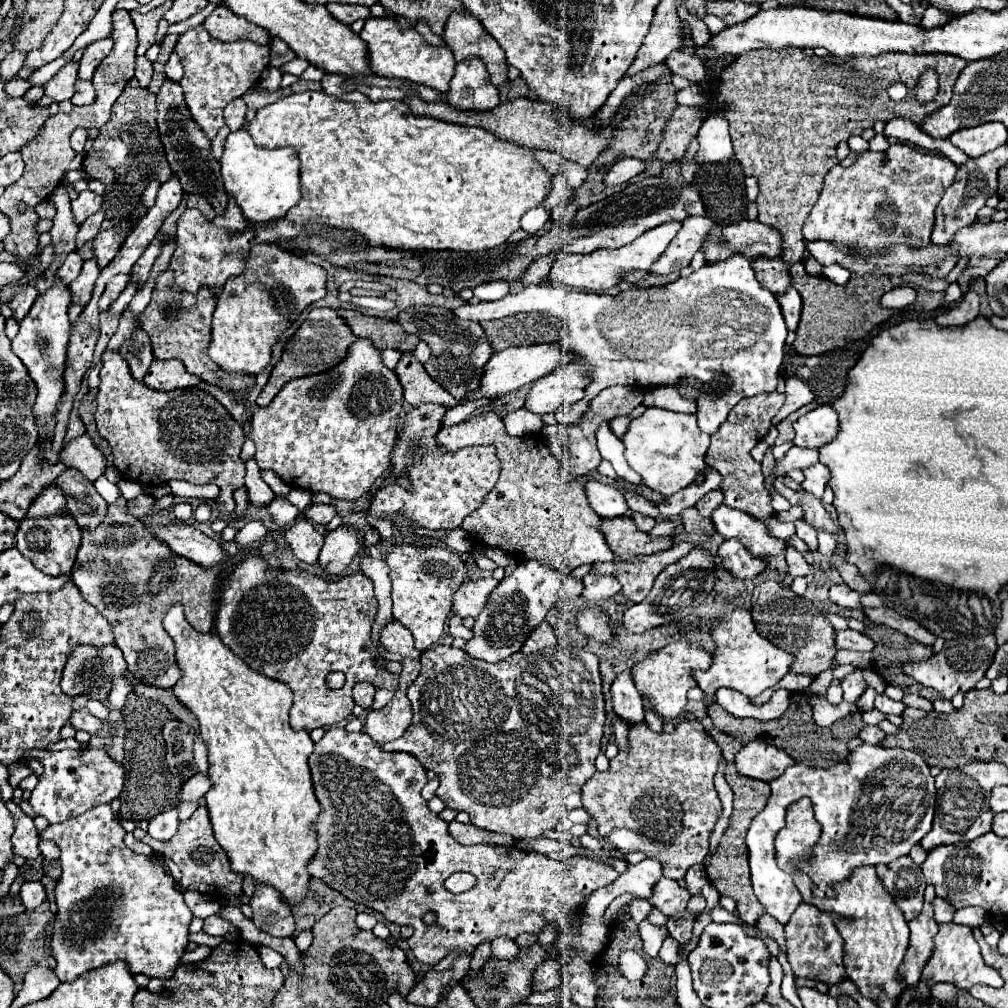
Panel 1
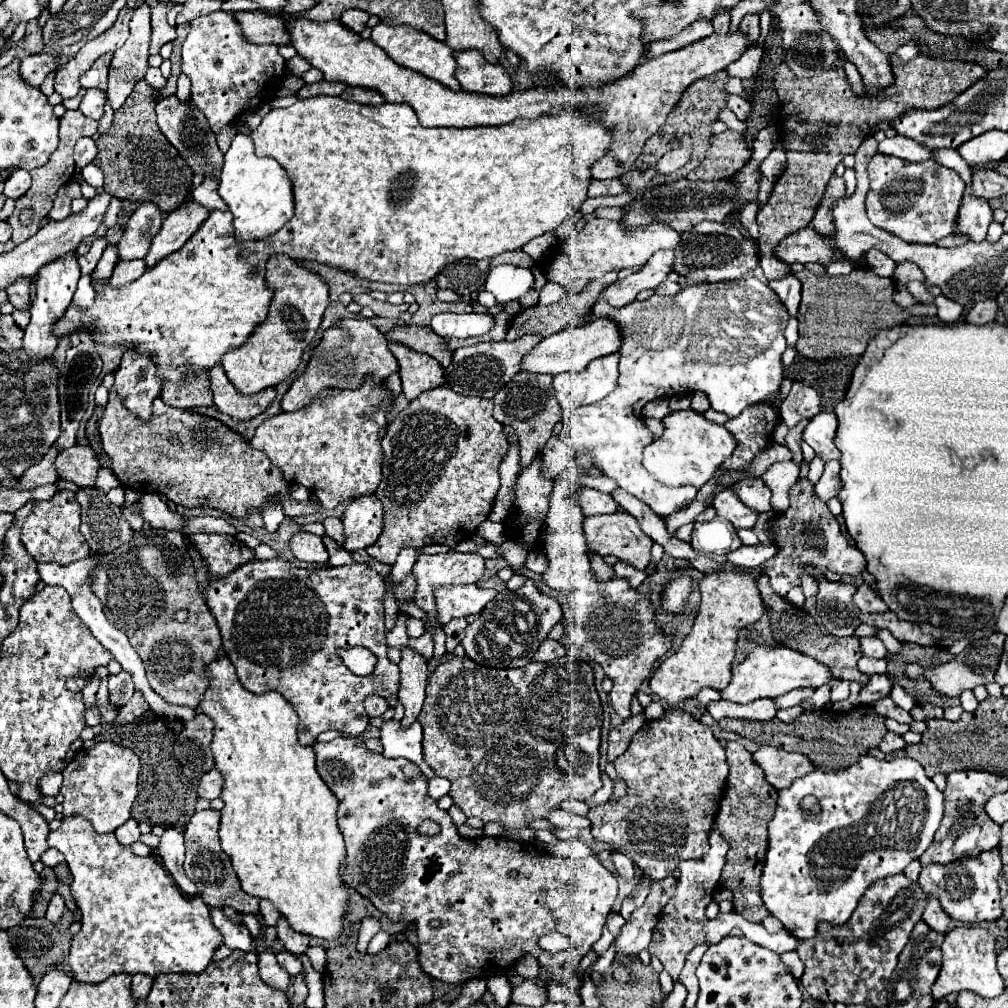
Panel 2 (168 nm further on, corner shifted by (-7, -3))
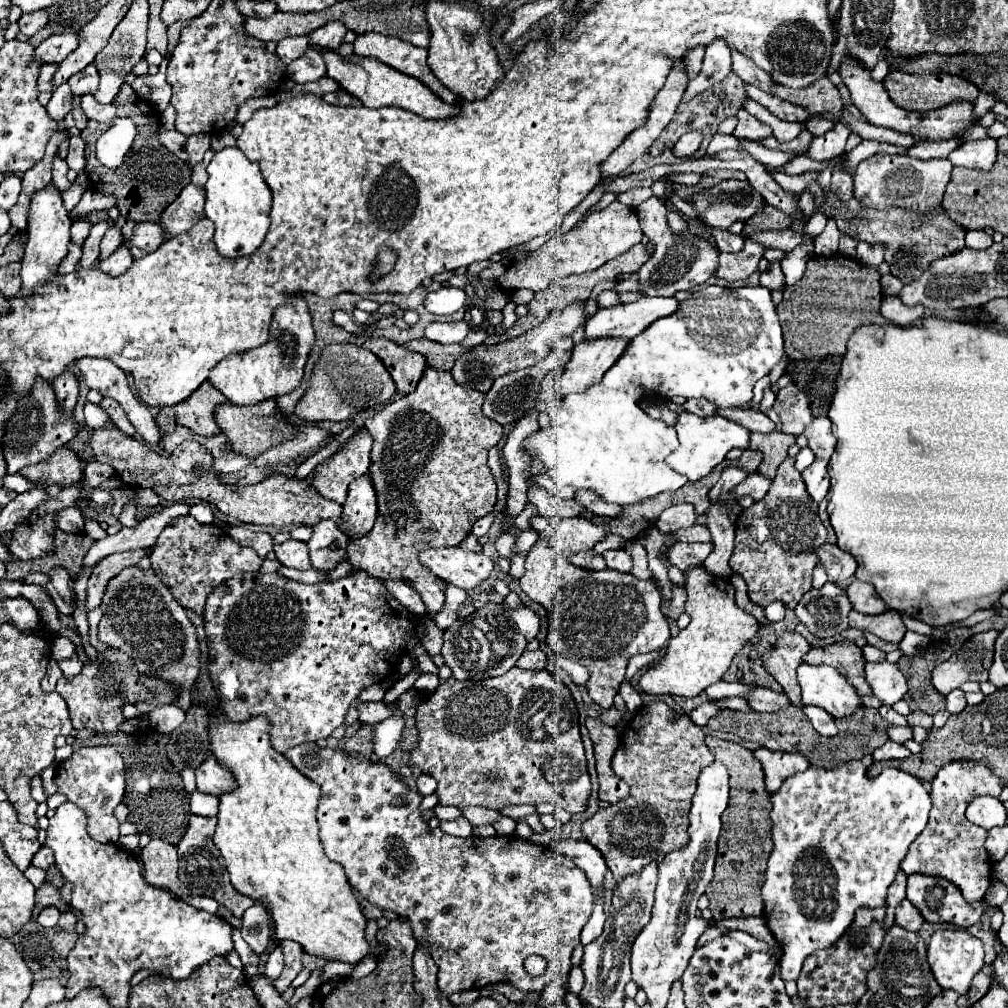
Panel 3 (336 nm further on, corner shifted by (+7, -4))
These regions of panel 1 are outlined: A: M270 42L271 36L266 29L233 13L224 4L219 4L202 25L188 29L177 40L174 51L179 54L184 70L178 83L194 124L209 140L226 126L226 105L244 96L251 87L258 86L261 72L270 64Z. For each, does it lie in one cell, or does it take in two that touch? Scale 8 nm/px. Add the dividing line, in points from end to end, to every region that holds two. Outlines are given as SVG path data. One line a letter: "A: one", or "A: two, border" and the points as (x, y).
A: two, border (202, 25), (213, 37), (220, 40), (248, 39), (257, 44), (269, 44)

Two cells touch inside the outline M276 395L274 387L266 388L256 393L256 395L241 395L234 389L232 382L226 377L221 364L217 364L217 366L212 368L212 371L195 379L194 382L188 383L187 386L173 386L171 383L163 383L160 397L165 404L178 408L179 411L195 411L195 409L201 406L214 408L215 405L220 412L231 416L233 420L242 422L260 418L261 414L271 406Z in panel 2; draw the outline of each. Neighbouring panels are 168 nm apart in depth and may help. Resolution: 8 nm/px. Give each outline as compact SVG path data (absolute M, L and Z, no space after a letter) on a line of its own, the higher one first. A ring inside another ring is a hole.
M217 364L206 375L211 380L216 408L239 422L260 418L261 414L271 406L277 395L274 387L266 388L256 395L241 395L226 377L221 364Z
M206 374L188 383L187 386L173 386L171 383L163 383L160 395L168 406L178 408L179 411L195 411L201 406L214 408L214 400L211 389L210 377Z

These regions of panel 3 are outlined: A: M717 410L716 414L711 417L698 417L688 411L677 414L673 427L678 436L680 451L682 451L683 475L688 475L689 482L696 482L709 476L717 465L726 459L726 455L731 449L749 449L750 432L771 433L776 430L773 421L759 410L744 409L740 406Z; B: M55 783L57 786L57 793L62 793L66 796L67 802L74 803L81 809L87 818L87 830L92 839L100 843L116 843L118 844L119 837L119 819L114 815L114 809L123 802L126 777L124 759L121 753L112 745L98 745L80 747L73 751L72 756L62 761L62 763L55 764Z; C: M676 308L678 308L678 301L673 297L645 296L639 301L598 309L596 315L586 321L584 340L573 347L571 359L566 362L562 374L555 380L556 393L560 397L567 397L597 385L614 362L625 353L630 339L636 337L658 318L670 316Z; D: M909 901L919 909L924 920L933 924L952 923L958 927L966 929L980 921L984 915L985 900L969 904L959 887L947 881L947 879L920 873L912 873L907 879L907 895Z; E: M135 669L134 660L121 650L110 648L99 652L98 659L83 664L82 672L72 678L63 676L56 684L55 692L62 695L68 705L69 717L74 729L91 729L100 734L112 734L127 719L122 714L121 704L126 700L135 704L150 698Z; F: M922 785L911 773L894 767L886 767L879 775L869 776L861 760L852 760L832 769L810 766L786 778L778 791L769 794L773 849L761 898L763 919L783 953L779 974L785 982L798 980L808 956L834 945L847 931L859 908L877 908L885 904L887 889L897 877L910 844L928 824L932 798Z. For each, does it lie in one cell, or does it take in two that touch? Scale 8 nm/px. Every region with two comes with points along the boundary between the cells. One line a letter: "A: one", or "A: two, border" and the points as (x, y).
A: two, border (715, 415), (736, 421), (751, 431)
B: one
C: two, border (584, 340), (603, 337), (621, 337), (628, 340)
D: one
E: one
F: one

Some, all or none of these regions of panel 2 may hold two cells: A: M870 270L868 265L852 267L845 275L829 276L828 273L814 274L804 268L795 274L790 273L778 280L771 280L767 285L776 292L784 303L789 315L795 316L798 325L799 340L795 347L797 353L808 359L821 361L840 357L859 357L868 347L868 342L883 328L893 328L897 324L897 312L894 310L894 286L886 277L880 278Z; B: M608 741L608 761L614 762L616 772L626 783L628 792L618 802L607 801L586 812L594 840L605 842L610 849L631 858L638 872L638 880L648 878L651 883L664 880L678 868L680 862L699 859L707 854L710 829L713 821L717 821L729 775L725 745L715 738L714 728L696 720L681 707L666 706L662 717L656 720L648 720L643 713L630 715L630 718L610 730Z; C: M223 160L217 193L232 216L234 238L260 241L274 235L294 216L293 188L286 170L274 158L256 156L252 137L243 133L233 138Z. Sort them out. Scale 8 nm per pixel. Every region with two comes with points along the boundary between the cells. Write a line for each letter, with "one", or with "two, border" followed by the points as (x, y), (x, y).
A: two, border (795, 274), (795, 277), (800, 282), (800, 301), (795, 315)
B: two, border (646, 718), (633, 734), (622, 753), (613, 761)
C: one

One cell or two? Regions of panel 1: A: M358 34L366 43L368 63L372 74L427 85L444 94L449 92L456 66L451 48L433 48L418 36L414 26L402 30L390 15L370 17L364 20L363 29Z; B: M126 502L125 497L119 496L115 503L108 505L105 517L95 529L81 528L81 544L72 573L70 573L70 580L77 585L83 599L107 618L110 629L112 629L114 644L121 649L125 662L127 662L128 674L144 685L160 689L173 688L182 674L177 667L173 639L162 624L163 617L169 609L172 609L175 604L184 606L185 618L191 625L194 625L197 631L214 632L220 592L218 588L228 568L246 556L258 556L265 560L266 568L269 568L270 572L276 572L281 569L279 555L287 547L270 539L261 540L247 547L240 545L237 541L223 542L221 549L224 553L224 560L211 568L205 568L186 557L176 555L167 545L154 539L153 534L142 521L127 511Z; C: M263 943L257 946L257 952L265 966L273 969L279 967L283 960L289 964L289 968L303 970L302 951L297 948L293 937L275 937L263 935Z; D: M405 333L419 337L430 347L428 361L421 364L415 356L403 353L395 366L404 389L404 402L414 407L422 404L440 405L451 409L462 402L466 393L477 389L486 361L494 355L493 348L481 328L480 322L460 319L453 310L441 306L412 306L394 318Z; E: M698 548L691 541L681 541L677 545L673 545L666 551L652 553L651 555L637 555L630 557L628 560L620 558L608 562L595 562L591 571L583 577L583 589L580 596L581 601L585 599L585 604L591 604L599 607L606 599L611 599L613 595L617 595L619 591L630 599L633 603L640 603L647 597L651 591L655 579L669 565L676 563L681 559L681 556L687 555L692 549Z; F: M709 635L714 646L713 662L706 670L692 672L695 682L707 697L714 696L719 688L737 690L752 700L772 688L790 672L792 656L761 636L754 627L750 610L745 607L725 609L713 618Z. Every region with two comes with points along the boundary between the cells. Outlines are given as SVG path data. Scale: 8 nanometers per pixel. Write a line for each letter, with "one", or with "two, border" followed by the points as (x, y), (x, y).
A: one
B: one
C: two, border (261, 945), (265, 944), (273, 948), (284, 959)
D: two, border (423, 364), (424, 370), (459, 402)
E: two, border (589, 572), (614, 577), (622, 590)
F: one

